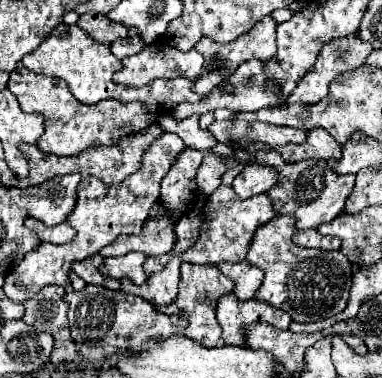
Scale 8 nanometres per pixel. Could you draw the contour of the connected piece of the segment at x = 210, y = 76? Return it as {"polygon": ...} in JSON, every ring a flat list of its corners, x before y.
{"polygon":[[272,16,262,18,248,34,244,34,242,38,236,38,234,42,228,42,228,44,218,44,218,42,212,42,208,38,202,38,196,44,196,50,202,52,202,56,204,56,204,70,198,76,198,80,196,80,192,90,202,96,202,94,208,94,224,78,228,78,242,62,252,60,252,58,258,58,258,60,264,60,264,62,270,60,276,54,276,22,274,22]]}

